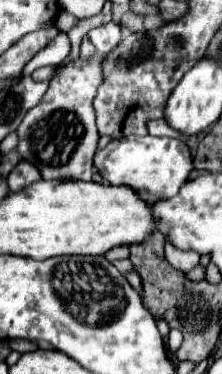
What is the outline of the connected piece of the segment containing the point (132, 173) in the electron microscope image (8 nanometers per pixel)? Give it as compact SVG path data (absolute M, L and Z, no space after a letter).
M129 136L109 142L103 150L95 152L93 166L111 186L129 186L145 202L155 204L171 198L189 180L193 160L189 148L179 138L153 138L153 136Z

